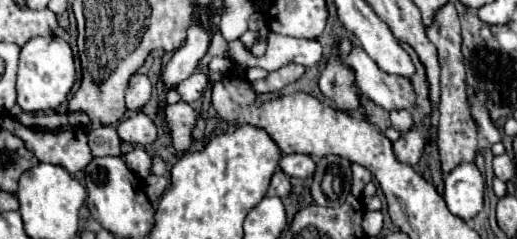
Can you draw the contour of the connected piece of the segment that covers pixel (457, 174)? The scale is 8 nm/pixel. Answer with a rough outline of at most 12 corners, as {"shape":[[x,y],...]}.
{"shape":[[475,163],[445,177],[443,197],[469,221],[483,209],[485,179]]}

